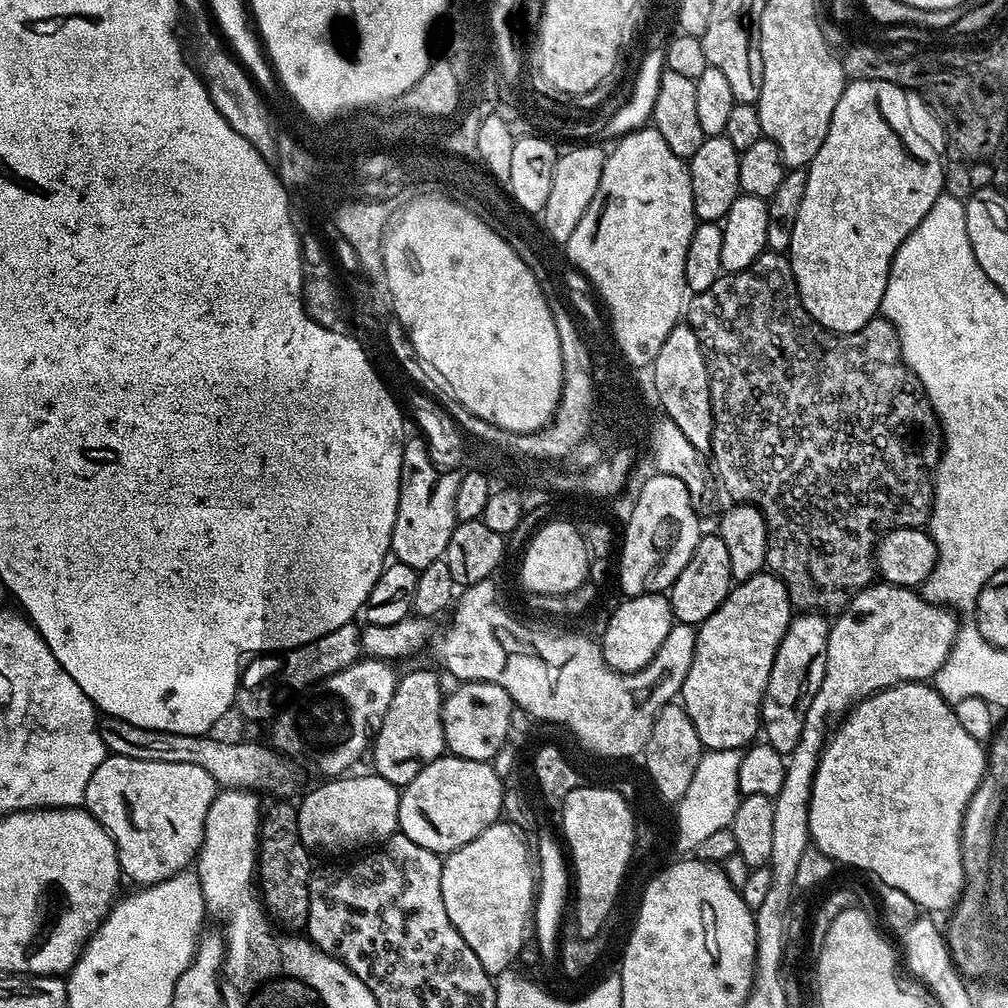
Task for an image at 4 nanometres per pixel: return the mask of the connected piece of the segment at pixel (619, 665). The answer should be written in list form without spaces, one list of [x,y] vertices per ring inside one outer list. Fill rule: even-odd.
[[[658,592],[629,596],[621,601],[604,624],[604,637],[598,640],[600,653],[614,670],[636,672],[645,668],[654,654],[658,654],[658,646],[666,642],[666,634],[670,634],[674,623],[672,602],[667,595]]]

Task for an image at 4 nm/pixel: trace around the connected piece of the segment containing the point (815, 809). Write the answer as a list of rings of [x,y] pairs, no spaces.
[[[909,682],[898,684],[895,688],[885,688],[874,696],[856,705],[848,713],[846,719],[831,733],[830,739],[820,754],[820,765],[814,778],[812,797],[810,798],[810,830],[811,843],[825,852],[831,860],[841,865],[849,864],[852,868],[861,868],[864,872],[873,872],[881,881],[883,887],[900,890],[915,902],[920,910],[929,913],[947,913],[960,898],[964,888],[964,871],[962,870],[962,854],[960,853],[960,831],[964,821],[964,811],[972,801],[973,794],[983,782],[986,775],[986,748],[983,743],[970,734],[958,723],[955,707],[949,701],[943,700],[935,687],[924,682]]]

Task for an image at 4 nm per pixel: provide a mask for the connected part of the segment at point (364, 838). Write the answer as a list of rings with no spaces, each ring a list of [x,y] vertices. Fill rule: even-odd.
[[[375,774],[340,776],[323,781],[297,805],[299,836],[309,849],[352,848],[390,838],[399,827],[400,792],[397,785]]]

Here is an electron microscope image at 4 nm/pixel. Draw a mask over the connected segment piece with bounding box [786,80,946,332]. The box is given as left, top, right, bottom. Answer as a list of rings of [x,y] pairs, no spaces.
[[[853,80],[845,83],[842,98],[838,98],[838,106],[834,106],[834,114],[830,118],[830,130],[826,130],[826,138],[822,142],[818,154],[814,154],[812,163],[807,165],[806,195],[802,197],[798,219],[794,221],[794,238],[790,238],[790,246],[786,253],[788,261],[792,264],[792,273],[800,291],[802,306],[806,306],[809,314],[822,327],[829,328],[832,332],[857,332],[862,330],[862,326],[877,319],[880,303],[886,294],[888,275],[892,273],[892,255],[918,226],[918,222],[922,222],[922,218],[926,218],[926,214],[930,214],[930,206],[934,206],[936,199],[945,191],[946,168],[941,159],[924,158],[924,160],[932,160],[932,166],[924,166],[924,168],[928,168],[928,172],[932,172],[932,174],[928,174],[932,180],[928,180],[930,184],[912,184],[912,164],[908,162],[908,166],[906,166],[906,150],[904,150],[904,146],[908,146],[908,144],[904,144],[904,140],[908,140],[908,136],[904,136],[904,128],[900,128],[900,136],[896,136],[896,132],[892,132],[892,128],[888,128],[888,124],[884,124],[884,120],[880,120],[880,108],[876,108],[876,104],[904,104],[904,96],[900,96],[900,85],[891,84],[888,80]]]

